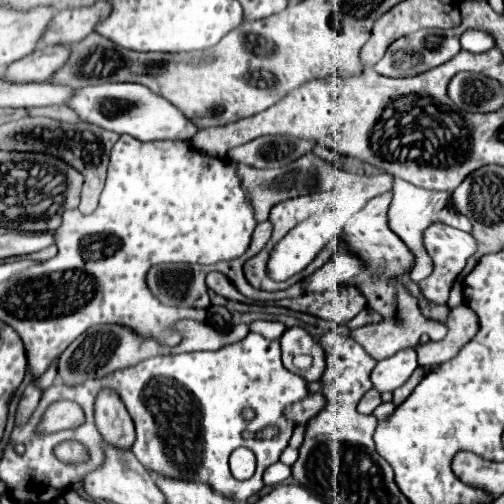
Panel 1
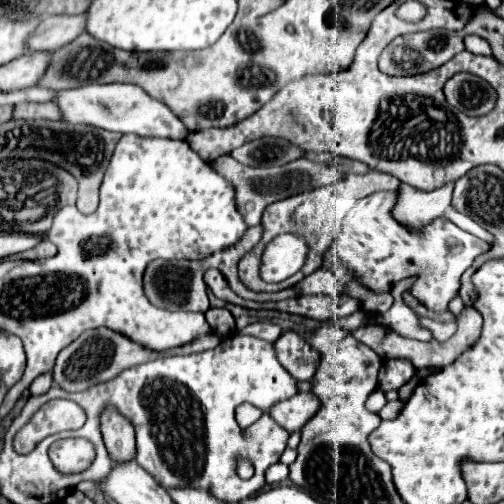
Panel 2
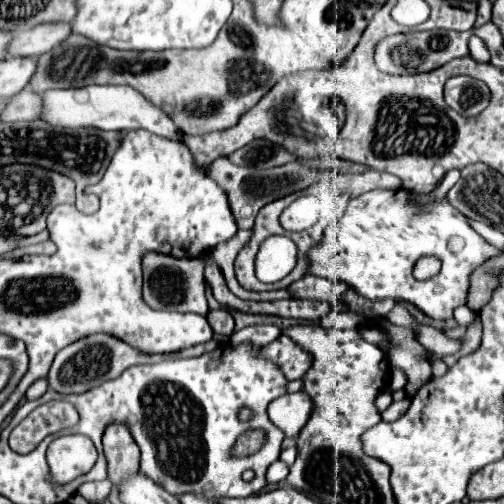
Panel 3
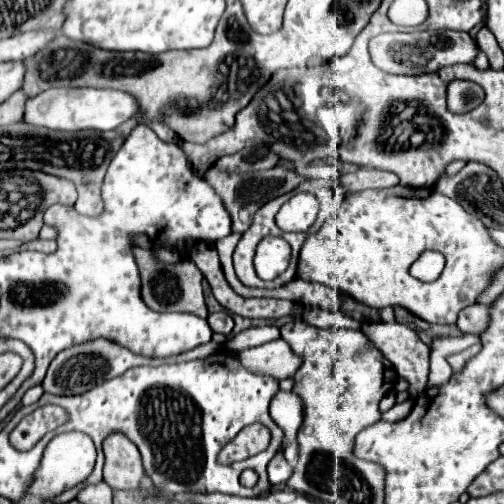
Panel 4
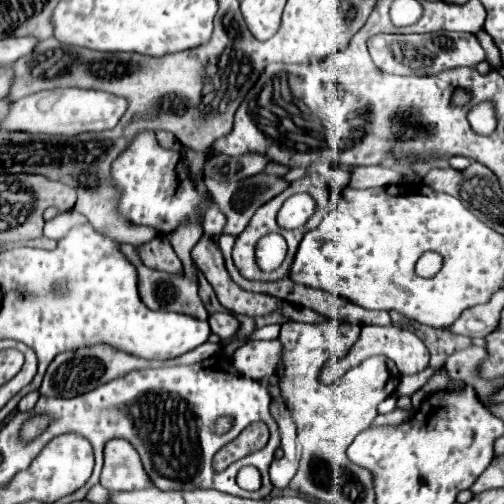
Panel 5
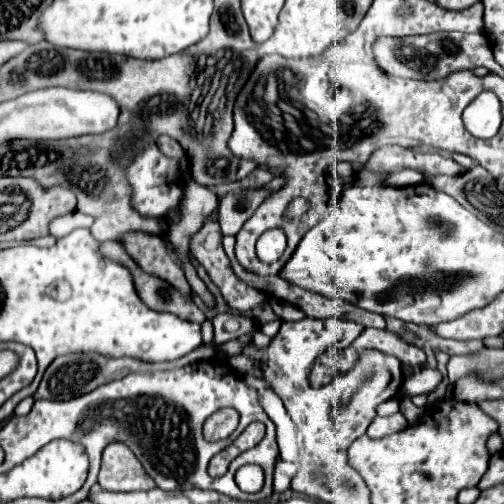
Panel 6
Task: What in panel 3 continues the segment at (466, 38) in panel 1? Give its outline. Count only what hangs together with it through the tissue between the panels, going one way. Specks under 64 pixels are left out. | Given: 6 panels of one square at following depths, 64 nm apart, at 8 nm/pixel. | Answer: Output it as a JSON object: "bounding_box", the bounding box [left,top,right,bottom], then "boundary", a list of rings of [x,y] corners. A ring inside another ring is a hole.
{"bounding_box":[468,36,490,62],"boundary":[[[472,36],[472,38],[468,40],[468,48],[470,48],[470,56],[472,56],[474,60],[480,60],[480,62],[488,62],[488,60],[490,60],[490,52],[488,52],[486,44],[484,44],[480,38]]]}

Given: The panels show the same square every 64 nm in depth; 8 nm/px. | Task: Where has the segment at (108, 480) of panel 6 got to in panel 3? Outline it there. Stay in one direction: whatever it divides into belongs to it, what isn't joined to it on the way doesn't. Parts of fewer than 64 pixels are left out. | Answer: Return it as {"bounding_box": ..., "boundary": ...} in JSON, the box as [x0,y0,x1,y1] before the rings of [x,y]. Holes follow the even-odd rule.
{"bounding_box":[104,422,140,482],"boundary":[[[112,422],[104,432],[104,454],[108,460],[108,480],[120,482],[124,476],[138,470],[140,450],[128,430],[128,426]]]}

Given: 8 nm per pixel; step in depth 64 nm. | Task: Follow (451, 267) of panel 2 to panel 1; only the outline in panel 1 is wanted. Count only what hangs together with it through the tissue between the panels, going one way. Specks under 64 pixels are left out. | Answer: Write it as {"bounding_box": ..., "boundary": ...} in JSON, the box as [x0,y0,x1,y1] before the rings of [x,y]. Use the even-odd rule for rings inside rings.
{"bounding_box":[342,188,476,304],"boundary":[[[390,188],[384,194],[372,198],[360,212],[356,212],[348,220],[348,224],[344,226],[342,238],[352,246],[352,250],[360,258],[364,258],[380,274],[384,274],[384,276],[402,276],[406,270],[410,270],[414,266],[414,258],[412,258],[410,250],[404,246],[404,242],[386,224],[386,210],[388,210],[388,204],[390,204],[392,196],[393,192]],[[436,222],[436,224],[432,224],[432,226],[428,226],[424,230],[424,248],[430,254],[430,258],[434,260],[434,272],[432,272],[430,278],[426,278],[426,280],[420,282],[422,294],[430,302],[446,304],[448,302],[448,294],[450,294],[450,288],[452,288],[456,276],[462,272],[462,268],[466,264],[466,258],[476,250],[476,244],[474,244],[474,240],[472,240],[470,234],[466,234],[462,230],[456,230],[452,226],[446,226],[442,222]]]}

